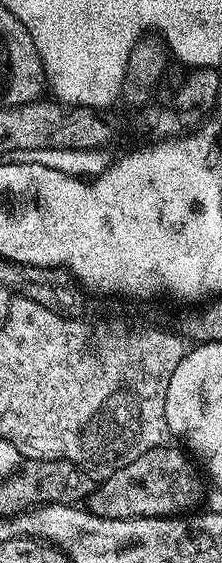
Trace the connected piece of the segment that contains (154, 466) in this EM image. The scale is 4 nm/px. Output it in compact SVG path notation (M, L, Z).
M163 443L152 451L144 451L140 459L132 459L132 463L113 470L107 476L110 478L103 485L101 482L90 494L88 498L90 512L101 517L120 519L121 517L173 517L197 510L199 508L197 505L202 501L204 477L199 466L181 448L178 449L173 449L170 443Z

